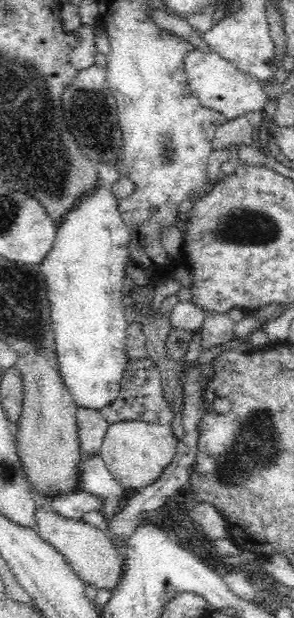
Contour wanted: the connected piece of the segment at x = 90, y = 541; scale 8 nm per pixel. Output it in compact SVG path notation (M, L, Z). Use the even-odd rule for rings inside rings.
M37 508L35 520L38 523L38 535L60 552L69 564L78 579L85 585L90 584L96 589L110 589L118 586L118 580L124 572L124 552L121 548L114 547L108 532L96 529L81 520L63 518L60 514Z

